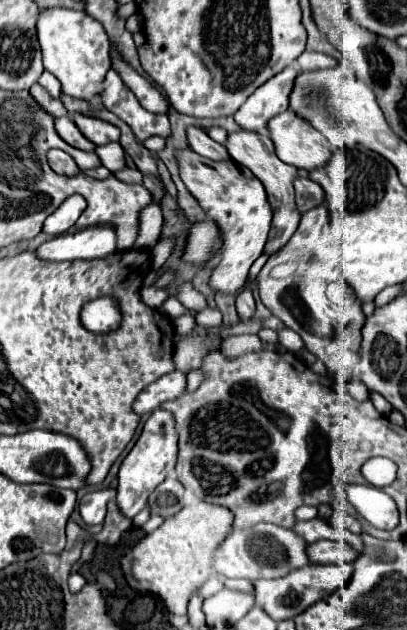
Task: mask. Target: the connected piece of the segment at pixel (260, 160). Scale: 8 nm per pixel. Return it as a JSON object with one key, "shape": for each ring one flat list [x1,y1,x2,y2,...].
{"shape":[[247,130,233,132,227,138,227,150,229,150,229,154,235,162,249,168,261,180,261,184,265,186,265,192,269,196,269,204,271,204,271,210,273,210,271,232,269,232,269,238,267,238,267,244,265,244,265,254,271,256,271,254,279,252,279,248,283,248,283,244,287,244,287,240,295,234,295,228,299,226,299,220,301,220,301,214,295,208,295,192,293,192,293,180,297,176,297,168,281,162,275,156,273,142,271,142,267,132,247,132]]}

